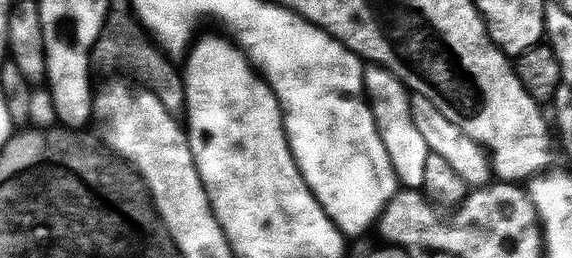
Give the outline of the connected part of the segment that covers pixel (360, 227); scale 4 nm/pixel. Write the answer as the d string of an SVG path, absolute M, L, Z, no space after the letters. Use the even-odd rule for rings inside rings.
M281 95L279 105L284 116L294 116L294 142L290 150L298 148L294 160L298 164L306 185L318 199L318 205L326 211L326 217L335 224L343 237L362 236L377 225L390 201L399 195L400 181L384 150L384 142L378 133L374 115L364 96L292 96Z

